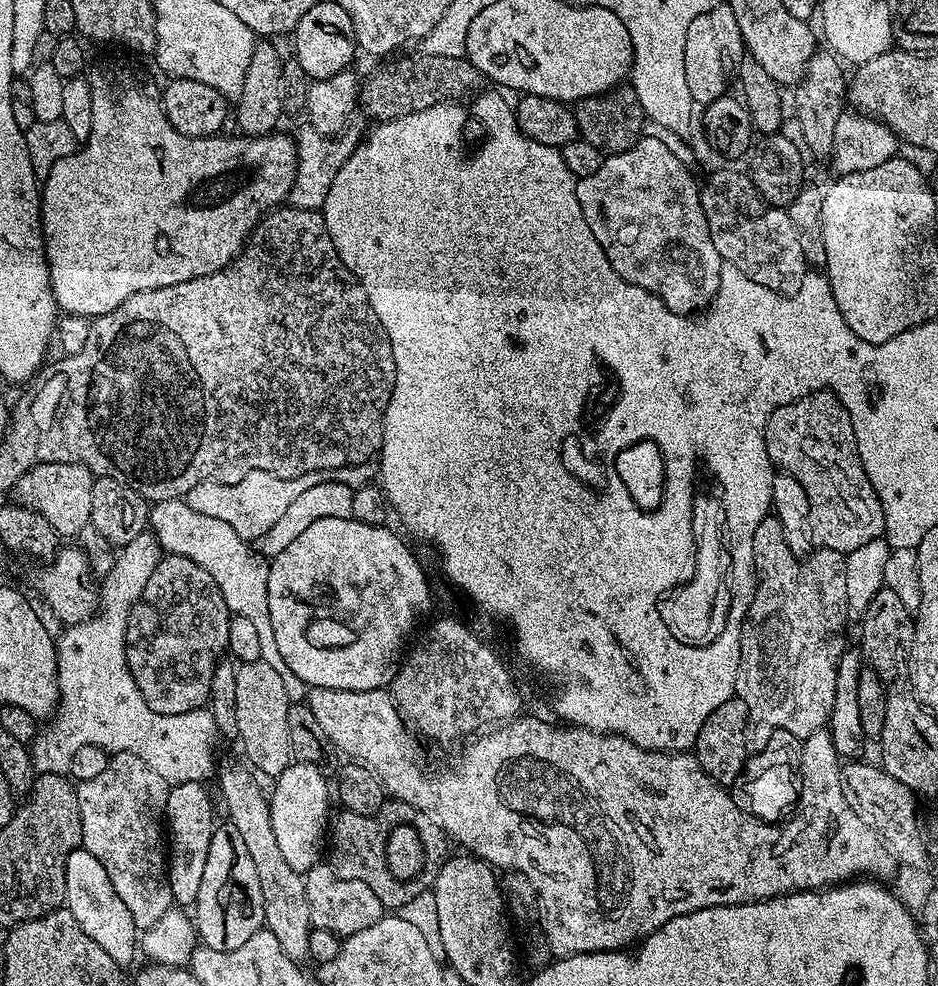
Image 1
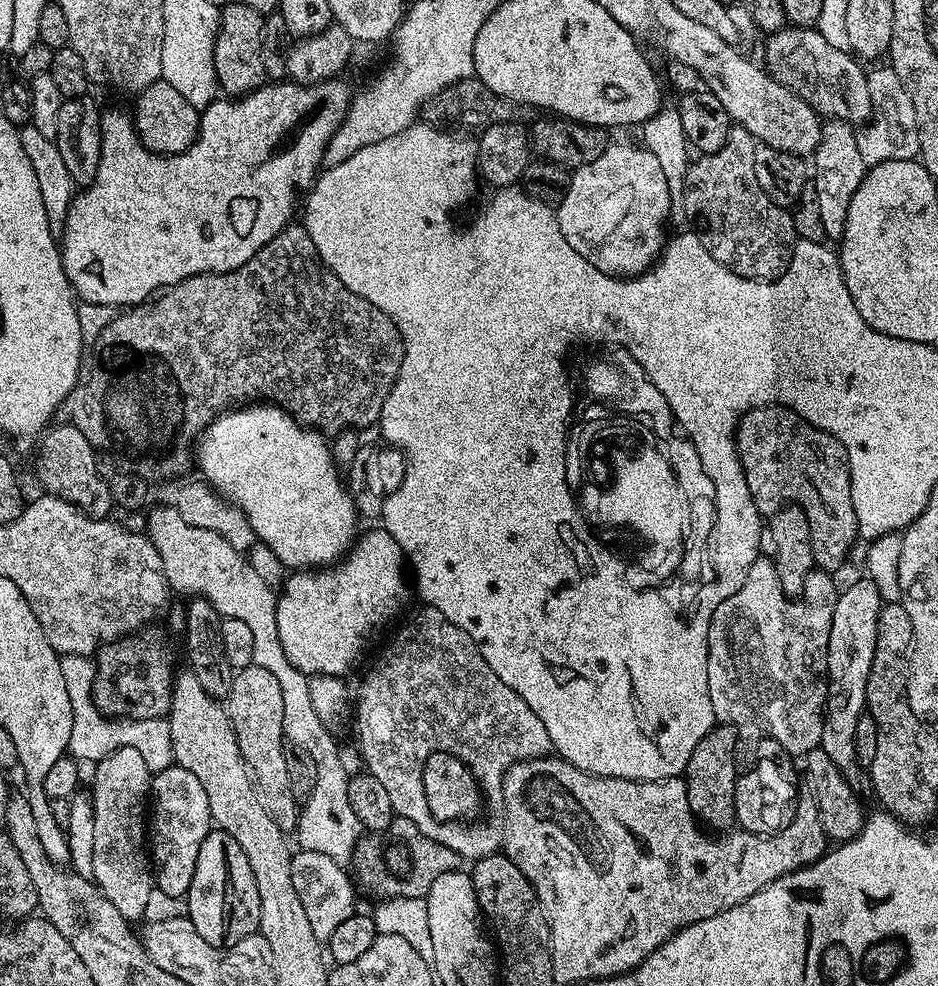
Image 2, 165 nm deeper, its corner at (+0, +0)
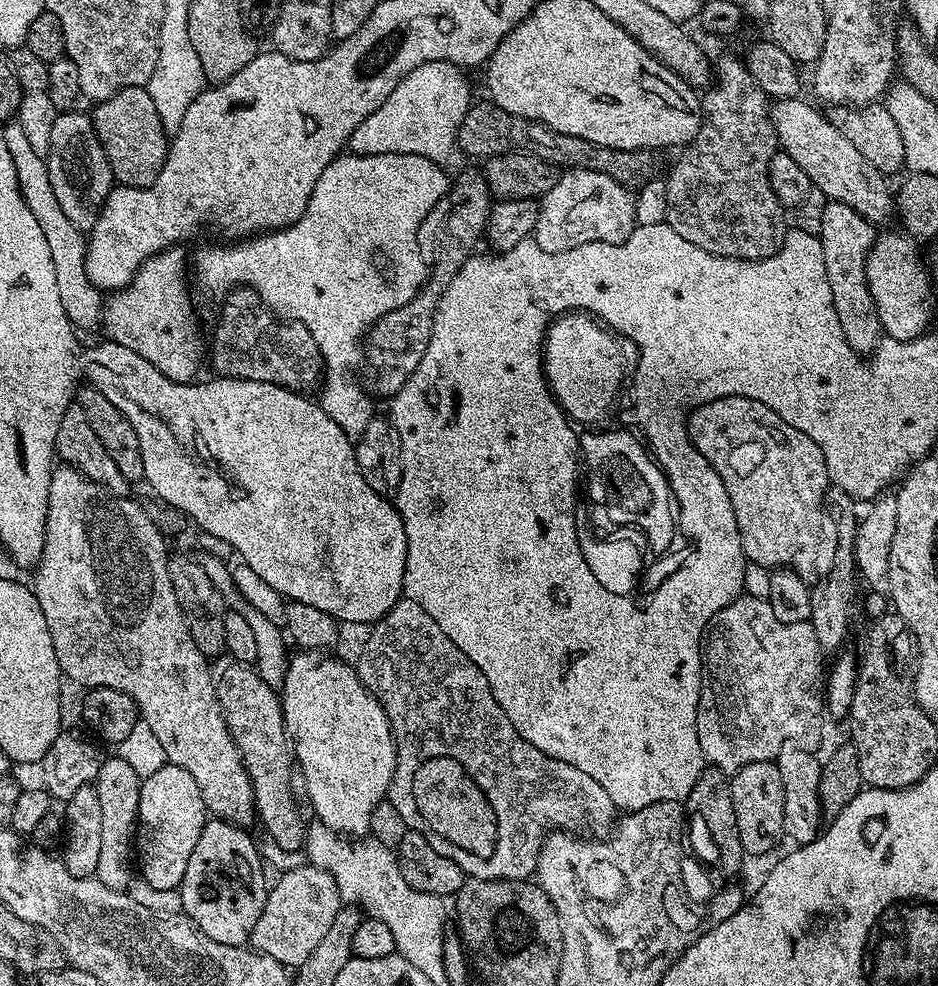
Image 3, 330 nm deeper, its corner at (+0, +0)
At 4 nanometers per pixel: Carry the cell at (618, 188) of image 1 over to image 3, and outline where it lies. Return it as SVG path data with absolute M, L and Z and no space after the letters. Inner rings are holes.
M585 168L565 171L539 201L540 213L534 243L547 252L564 252L567 248L577 248L583 244L620 244L630 238L632 231L638 227L636 202L633 189L619 184L606 174Z

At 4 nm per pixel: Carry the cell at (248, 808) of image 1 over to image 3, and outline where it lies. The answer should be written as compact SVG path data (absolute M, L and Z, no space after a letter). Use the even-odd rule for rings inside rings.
M56 466L52 469L52 481L50 482L50 494L48 495L48 517L46 518L46 534L44 535L44 549L40 560L34 566L36 572L36 584L34 591L38 598L38 606L42 606L42 614L46 614L46 626L50 626L50 638L54 642L54 654L60 663L61 673L68 676L76 684L81 684L81 689L109 688L110 690L122 690L136 704L140 711L140 720L149 724L159 744L165 750L167 763L174 766L182 766L198 782L198 790L202 790L202 802L204 807L215 819L225 820L228 824L236 824L239 828L251 829L251 824L257 823L256 803L254 802L254 790L250 778L246 774L246 766L238 754L238 746L226 726L226 718L222 714L222 706L218 702L216 693L216 680L214 672L208 669L209 657L204 656L198 646L194 646L194 638L190 638L190 626L186 626L186 618L178 606L178 598L174 598L174 586L170 586L170 574L168 573L169 549L164 549L166 537L160 532L153 517L140 504L135 504L132 498L115 496L110 494L107 488L103 488L98 482L86 478L77 468Z

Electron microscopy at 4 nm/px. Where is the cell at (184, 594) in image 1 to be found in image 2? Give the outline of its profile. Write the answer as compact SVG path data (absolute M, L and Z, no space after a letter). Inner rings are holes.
M141 630L111 644L103 645L94 656L94 675L92 677L92 698L96 709L106 717L123 718L126 720L158 720L167 717L172 701L172 652L168 644L156 632Z

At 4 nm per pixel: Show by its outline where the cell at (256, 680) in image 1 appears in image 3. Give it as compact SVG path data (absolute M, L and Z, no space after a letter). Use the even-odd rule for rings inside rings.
M229 663L229 668L224 673L219 673L216 680L216 693L218 702L222 706L222 714L226 718L226 726L238 746L238 754L246 766L246 774L252 783L254 790L254 802L259 827L264 827L264 836L273 840L282 850L300 852L304 847L306 835L305 821L300 821L298 801L292 797L290 778L294 771L294 757L288 739L288 732L284 728L284 715L277 689L266 683L255 667L247 664Z

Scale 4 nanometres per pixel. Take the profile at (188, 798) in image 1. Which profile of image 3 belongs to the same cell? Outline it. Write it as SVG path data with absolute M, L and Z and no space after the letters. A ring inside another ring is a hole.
M166 763L150 777L144 778L140 786L134 837L134 852L142 879L157 890L179 889L190 854L194 854L194 846L198 846L198 834L202 834L209 816L198 782L194 782L194 777L182 770L182 766Z

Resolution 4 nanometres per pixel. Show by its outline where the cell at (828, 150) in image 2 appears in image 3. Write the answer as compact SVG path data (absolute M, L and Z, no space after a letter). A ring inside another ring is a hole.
M831 201L822 212L822 230L818 239L822 242L822 258L826 261L826 278L830 278L830 294L834 294L834 310L838 310L838 322L842 322L842 334L846 334L846 342L850 342L850 346L858 354L871 354L882 339L878 310L874 306L874 298L866 280L866 258L877 235L877 229L871 220L842 202Z

